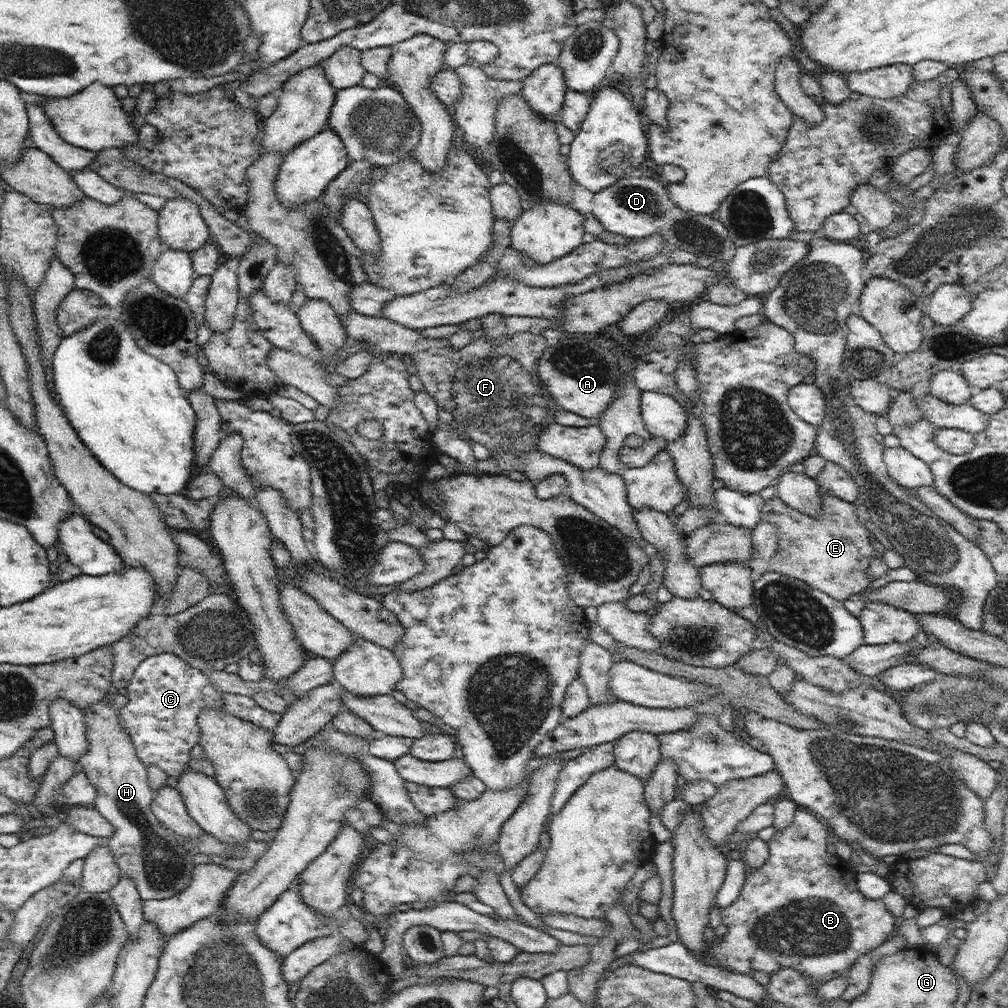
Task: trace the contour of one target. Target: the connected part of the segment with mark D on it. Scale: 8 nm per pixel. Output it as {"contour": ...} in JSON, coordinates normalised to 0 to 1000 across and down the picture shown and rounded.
{"contour":[[[638,175],[613,179],[611,183],[590,192],[587,212],[601,229],[631,238],[655,231],[659,234],[661,242],[690,253],[692,265],[699,265],[711,272],[711,279],[698,290],[702,299],[716,304],[728,304],[739,297],[739,290],[719,275],[720,263],[728,257],[729,243],[724,239],[718,222],[704,213],[679,211],[673,203],[669,203],[662,187],[653,180]]]}

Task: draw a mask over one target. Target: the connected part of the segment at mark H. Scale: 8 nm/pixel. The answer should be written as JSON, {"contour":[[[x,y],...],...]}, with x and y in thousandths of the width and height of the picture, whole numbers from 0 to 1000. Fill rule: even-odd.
{"contour":[[[111,680],[102,694],[82,704],[87,742],[78,752],[77,764],[87,771],[88,777],[95,783],[96,790],[91,801],[113,818],[114,826],[105,833],[105,837],[112,845],[120,869],[133,873],[142,894],[167,891],[181,885],[189,876],[193,862],[190,853],[194,847],[182,839],[183,832],[171,827],[151,807],[153,785],[146,773],[146,760],[137,752],[129,730],[121,726],[117,703],[111,700],[111,693],[116,688],[117,685]]]}

